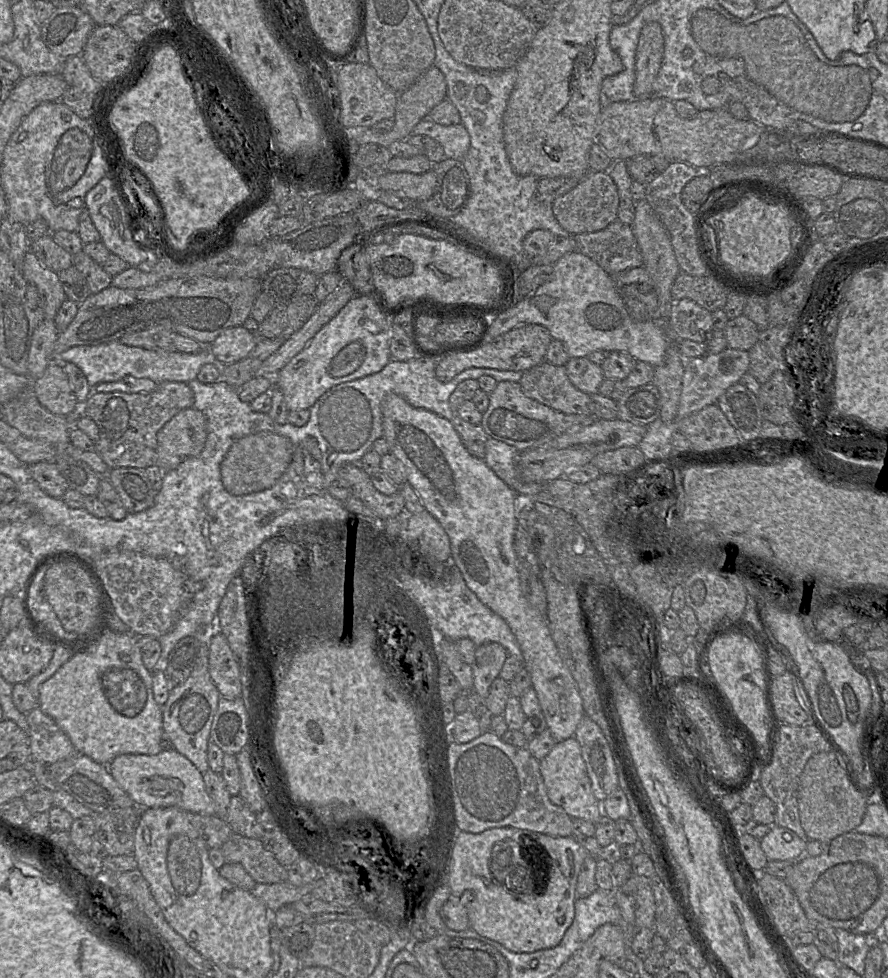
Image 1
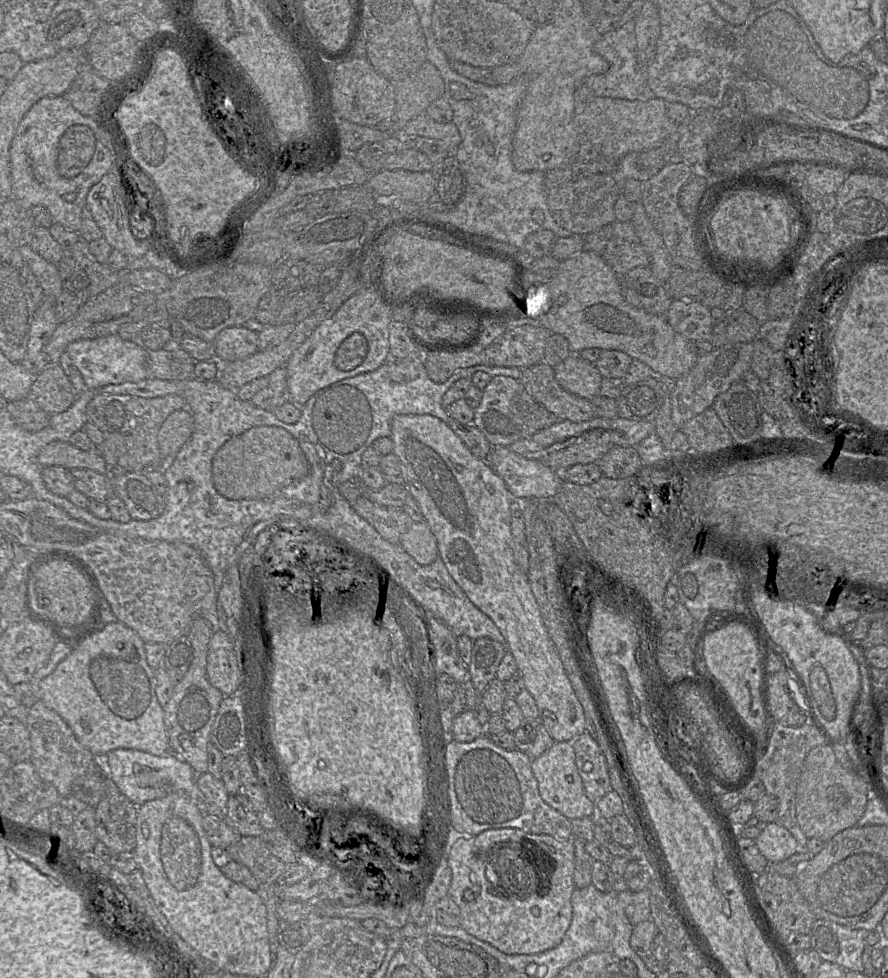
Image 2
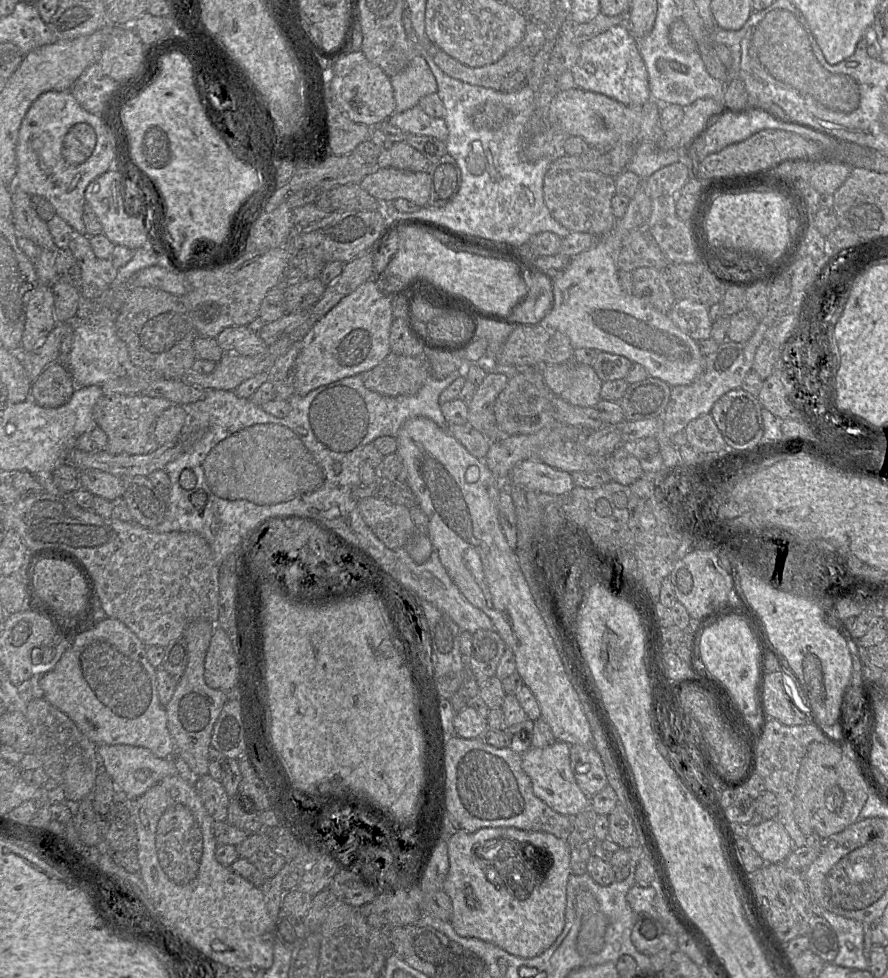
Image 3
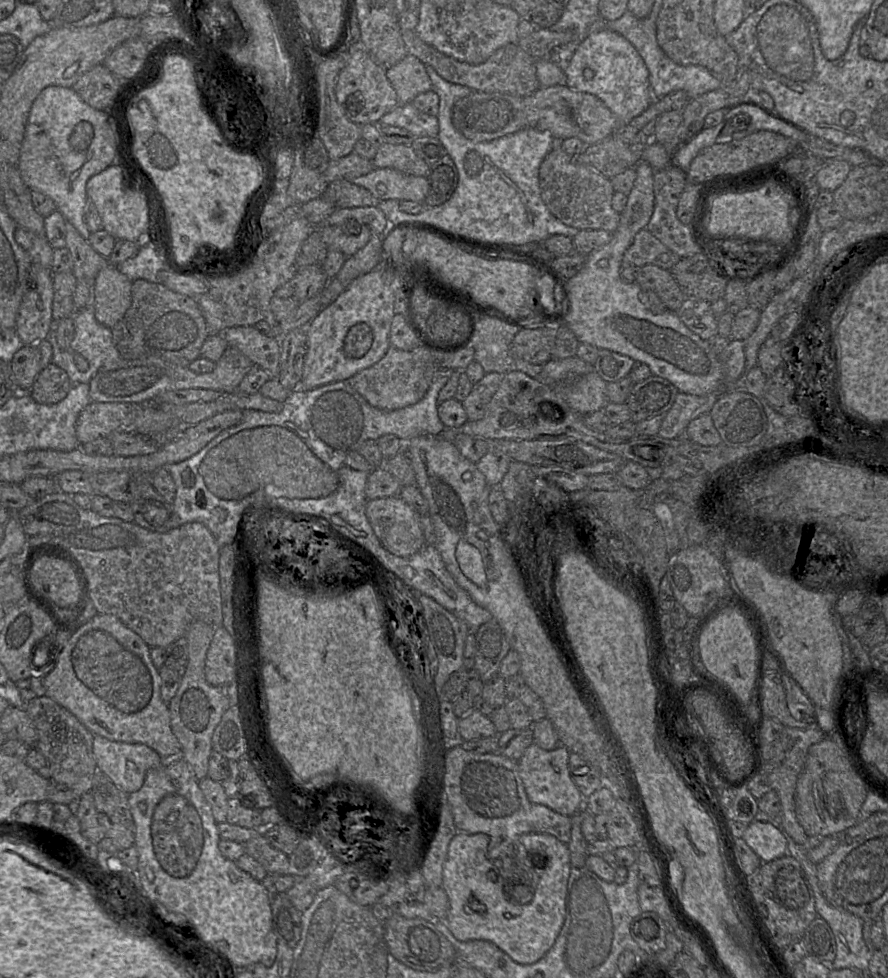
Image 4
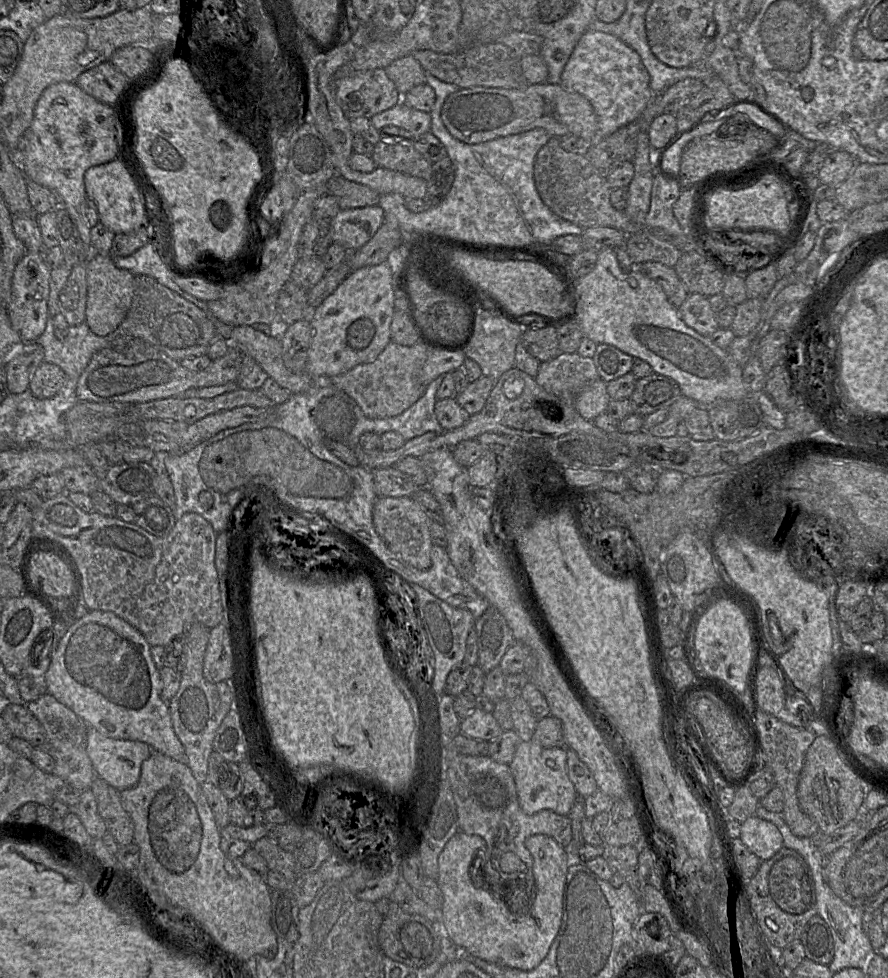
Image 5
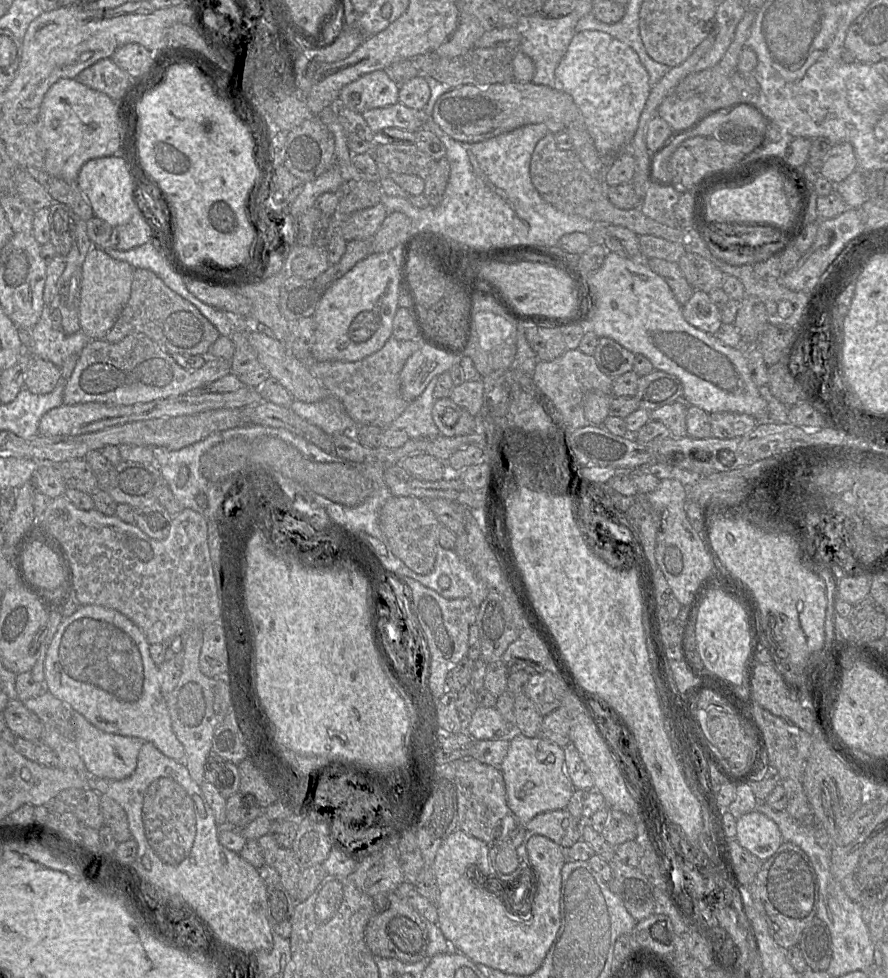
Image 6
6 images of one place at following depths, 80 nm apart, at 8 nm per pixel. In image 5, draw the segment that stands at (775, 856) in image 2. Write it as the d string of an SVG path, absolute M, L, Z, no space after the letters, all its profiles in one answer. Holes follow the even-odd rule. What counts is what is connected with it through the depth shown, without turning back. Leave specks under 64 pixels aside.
M755 815L741 823L739 838L761 861L772 858L784 847L778 828L773 823Z

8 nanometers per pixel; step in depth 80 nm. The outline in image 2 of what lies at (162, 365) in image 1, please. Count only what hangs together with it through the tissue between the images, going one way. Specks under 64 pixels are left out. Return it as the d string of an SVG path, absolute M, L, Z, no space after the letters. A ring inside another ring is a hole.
M118 333L71 342L66 351L81 373L86 387L90 390L101 391L102 388L108 385L139 382L154 378L150 376L144 350L137 344L122 339Z

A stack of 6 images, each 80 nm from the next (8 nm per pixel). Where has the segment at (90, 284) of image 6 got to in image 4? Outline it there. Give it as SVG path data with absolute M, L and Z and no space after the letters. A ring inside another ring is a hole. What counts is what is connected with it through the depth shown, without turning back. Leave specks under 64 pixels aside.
M110 264L94 280L91 306L97 321L113 328L125 315L132 302L132 283L127 276Z

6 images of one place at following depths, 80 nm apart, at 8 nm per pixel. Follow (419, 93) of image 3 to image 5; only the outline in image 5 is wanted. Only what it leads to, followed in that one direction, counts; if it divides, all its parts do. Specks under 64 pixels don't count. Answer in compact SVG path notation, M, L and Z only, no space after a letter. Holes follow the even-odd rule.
M410 54L394 60L384 70L402 96L413 87L426 83L425 71Z

